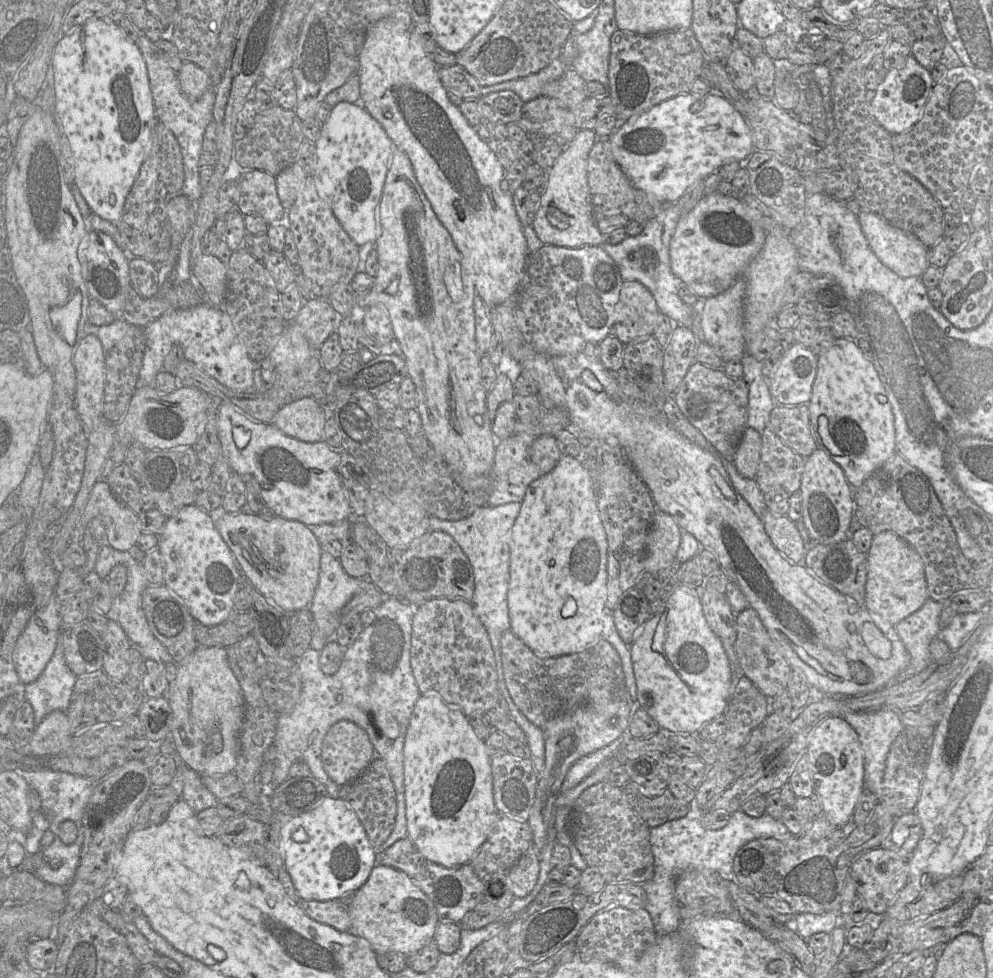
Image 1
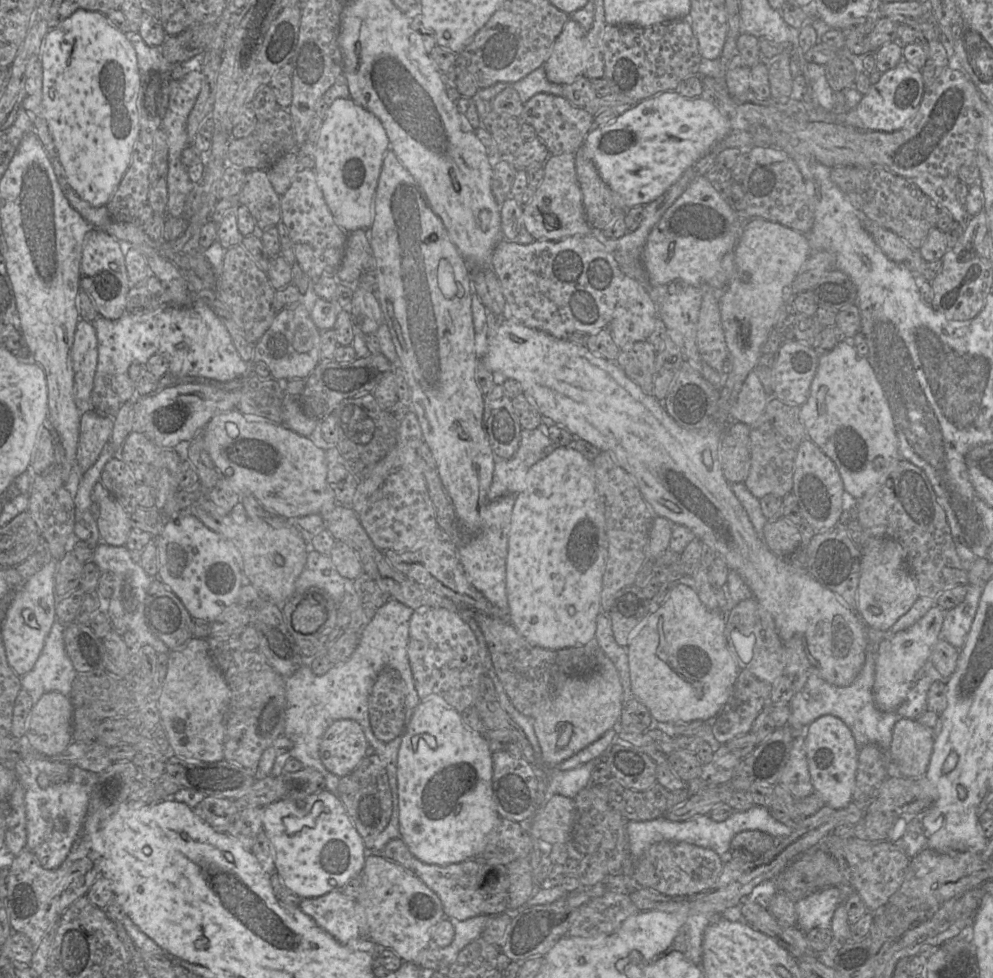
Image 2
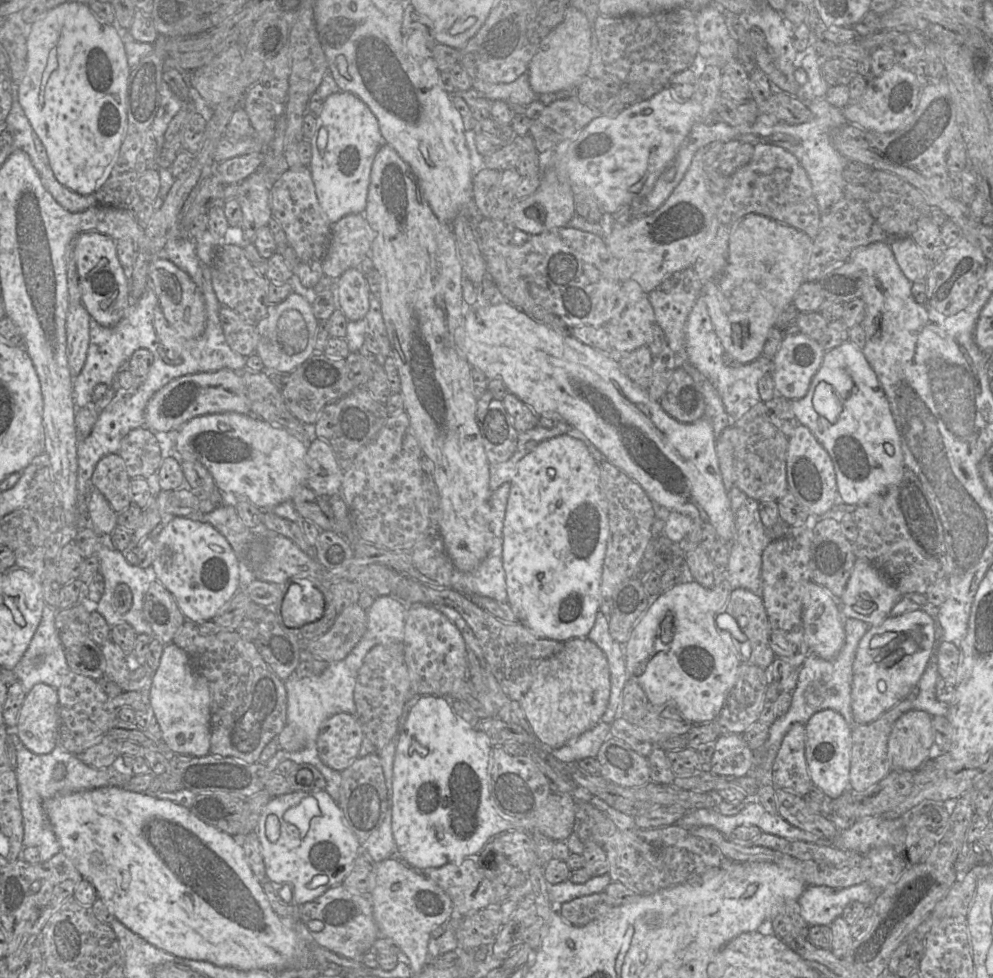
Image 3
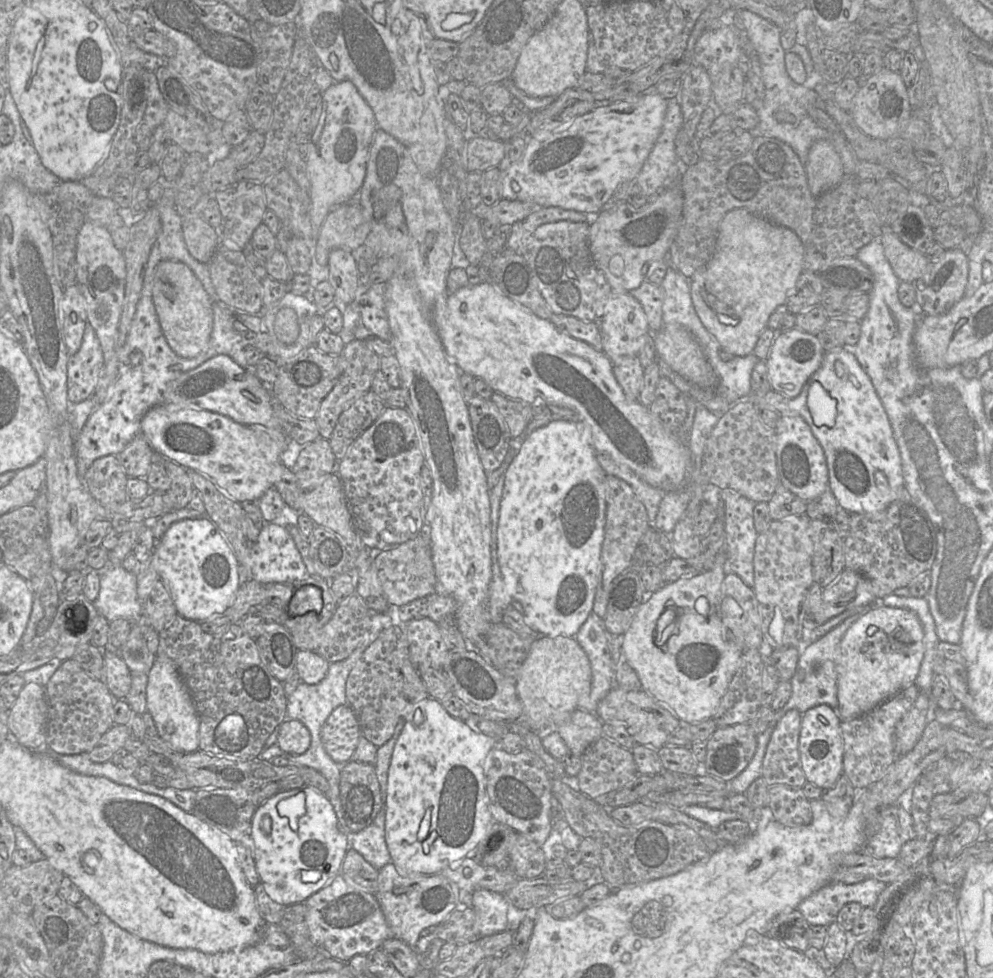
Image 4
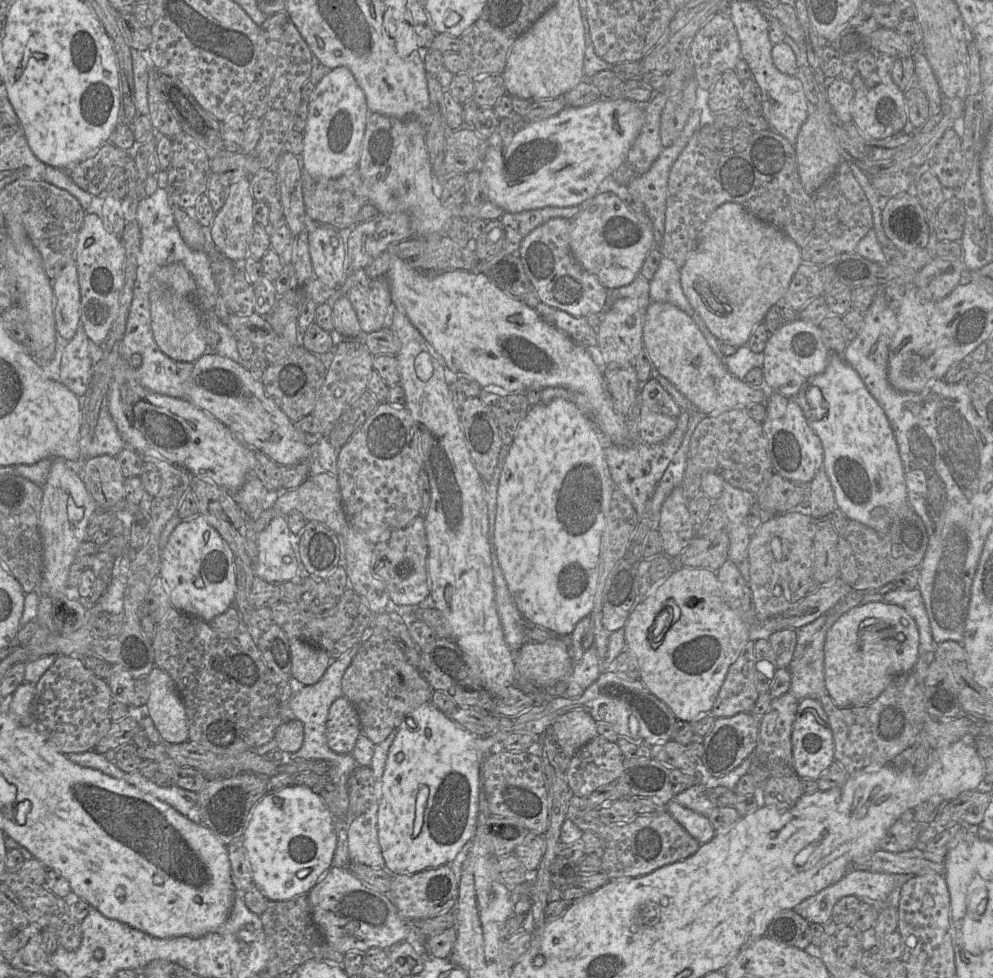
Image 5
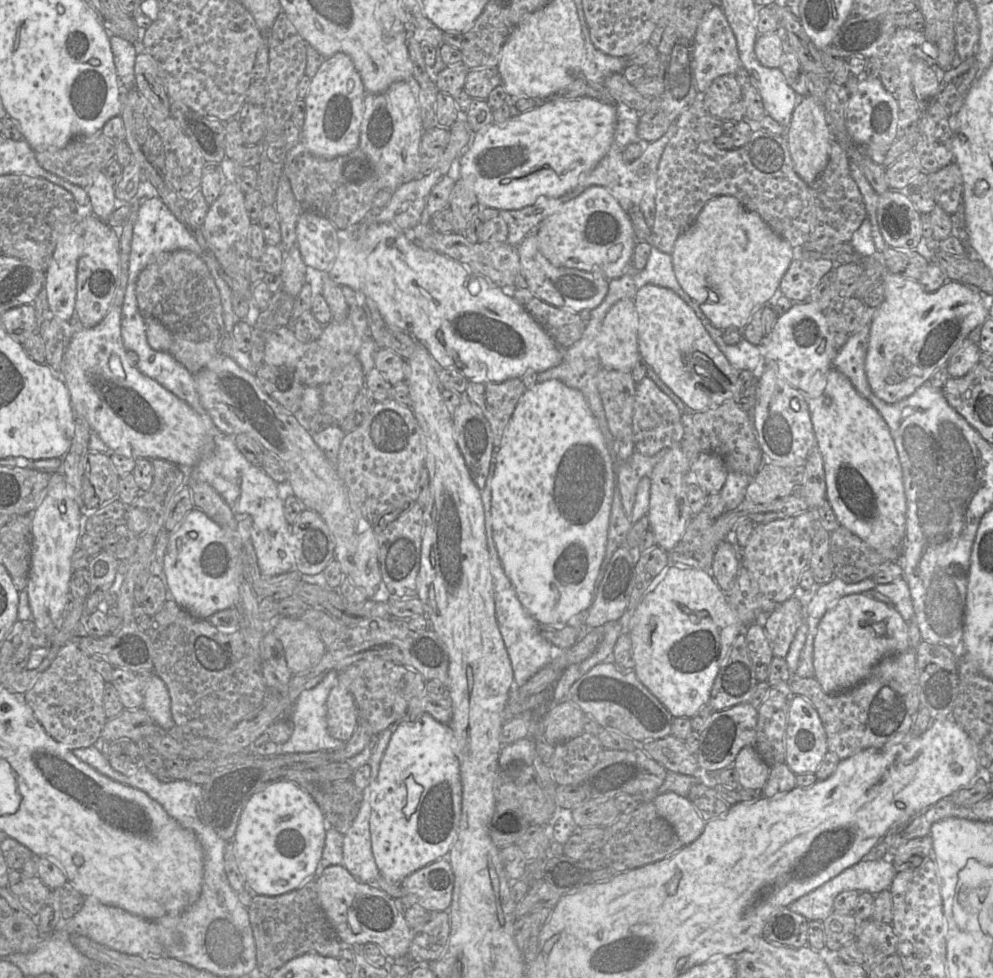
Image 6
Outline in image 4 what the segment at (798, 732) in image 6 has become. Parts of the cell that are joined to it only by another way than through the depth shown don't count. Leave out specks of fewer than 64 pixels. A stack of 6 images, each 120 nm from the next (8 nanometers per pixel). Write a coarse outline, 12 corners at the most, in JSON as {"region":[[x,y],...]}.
{"region":[[837,709],[802,714],[801,766],[822,789],[843,774],[844,743]]}

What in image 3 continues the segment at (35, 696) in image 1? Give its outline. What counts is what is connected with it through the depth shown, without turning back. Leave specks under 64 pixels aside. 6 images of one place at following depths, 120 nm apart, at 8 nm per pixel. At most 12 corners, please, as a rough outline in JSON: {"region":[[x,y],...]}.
{"region":[[45,603],[41,622],[14,669],[25,694],[58,689],[71,671]]}

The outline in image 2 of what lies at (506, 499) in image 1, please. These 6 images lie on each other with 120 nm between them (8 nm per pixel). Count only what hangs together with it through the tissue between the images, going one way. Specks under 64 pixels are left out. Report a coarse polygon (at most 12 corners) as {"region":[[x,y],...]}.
{"region":[[544,423],[522,429],[511,458],[494,455],[488,501],[517,494],[556,447]]}

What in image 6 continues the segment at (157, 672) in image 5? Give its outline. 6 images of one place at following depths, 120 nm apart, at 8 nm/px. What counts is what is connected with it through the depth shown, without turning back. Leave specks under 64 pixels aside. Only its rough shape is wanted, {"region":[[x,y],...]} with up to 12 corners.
{"region":[[154,673],[143,708],[164,730],[175,727],[169,691]]}

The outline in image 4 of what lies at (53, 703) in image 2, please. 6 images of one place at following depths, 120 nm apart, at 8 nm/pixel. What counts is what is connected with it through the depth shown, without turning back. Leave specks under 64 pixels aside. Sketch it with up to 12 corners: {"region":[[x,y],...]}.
{"region":[[26,683],[8,729],[30,750],[47,746],[45,687]]}

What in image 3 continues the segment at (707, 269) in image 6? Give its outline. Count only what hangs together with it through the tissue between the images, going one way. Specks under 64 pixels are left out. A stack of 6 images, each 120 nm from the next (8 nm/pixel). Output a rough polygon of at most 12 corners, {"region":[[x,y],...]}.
{"region":[[746,214],[702,287],[725,353],[755,361],[812,240]]}

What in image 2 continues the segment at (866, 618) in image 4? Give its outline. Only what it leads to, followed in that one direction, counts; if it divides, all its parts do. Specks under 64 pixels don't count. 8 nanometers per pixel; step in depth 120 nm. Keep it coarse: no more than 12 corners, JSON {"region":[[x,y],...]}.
{"region":[[933,606],[878,644],[873,698],[889,712],[905,700],[940,639]]}

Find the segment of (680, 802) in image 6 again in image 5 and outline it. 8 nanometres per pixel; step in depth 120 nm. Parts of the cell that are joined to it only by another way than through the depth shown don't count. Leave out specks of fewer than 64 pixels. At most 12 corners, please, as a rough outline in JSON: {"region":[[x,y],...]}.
{"region":[[669,801],[666,809],[701,844],[717,833],[707,816]]}

